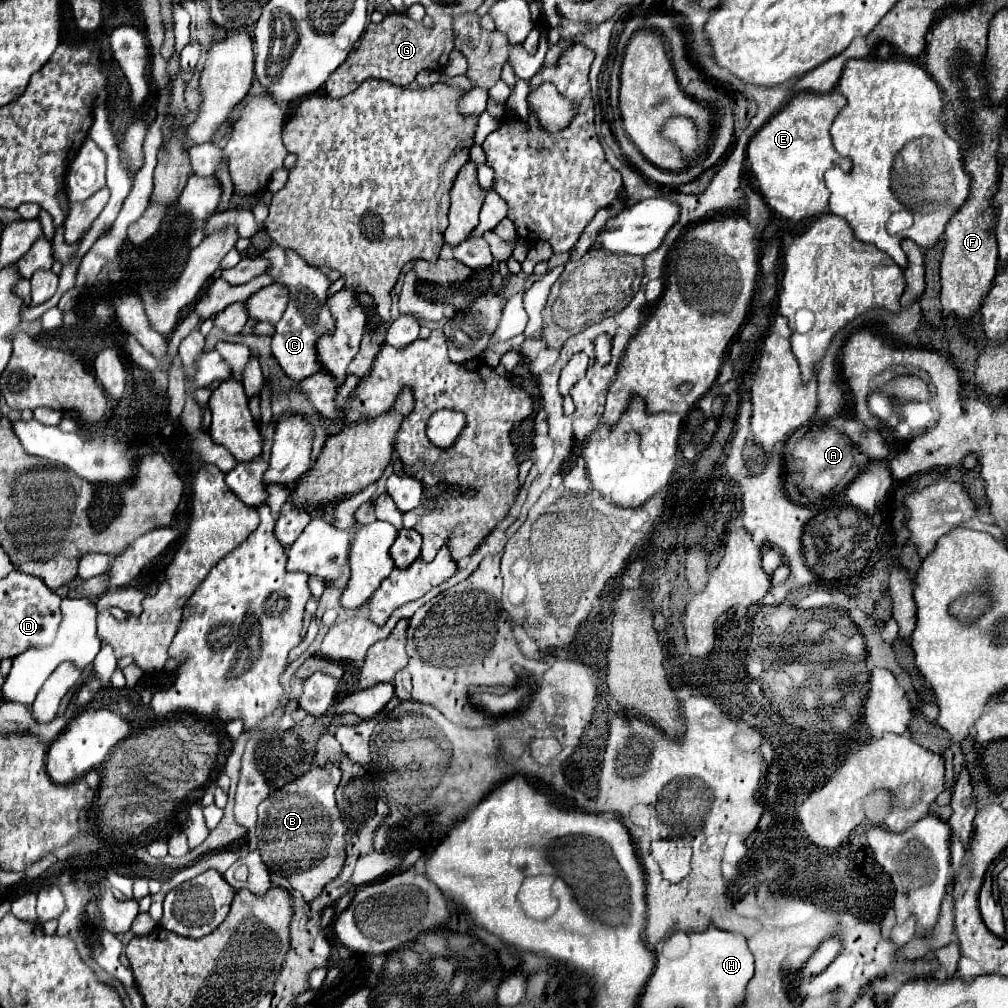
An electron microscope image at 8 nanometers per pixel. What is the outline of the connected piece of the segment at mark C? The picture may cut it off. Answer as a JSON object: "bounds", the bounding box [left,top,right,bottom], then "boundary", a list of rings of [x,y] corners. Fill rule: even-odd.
{"bounds":[259,242,333,382],"boundary":[[[271,242],[271,246],[265,252],[261,252],[259,256],[269,260],[269,268],[265,270],[265,274],[273,278],[273,284],[279,284],[289,290],[289,302],[287,302],[283,318],[279,320],[279,324],[275,328],[271,350],[273,350],[273,356],[277,358],[279,366],[283,368],[283,372],[291,380],[299,382],[321,370],[321,366],[317,364],[317,358],[315,358],[315,342],[321,332],[333,330],[333,318],[329,314],[329,308],[325,308],[327,288],[331,282],[319,268],[309,266],[295,250],[287,250],[287,248],[279,246],[277,242]]]}

